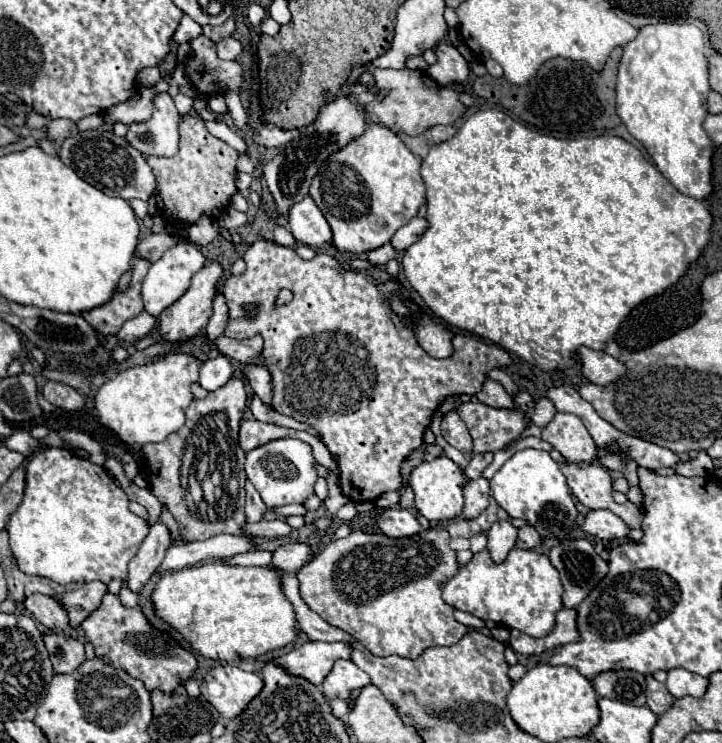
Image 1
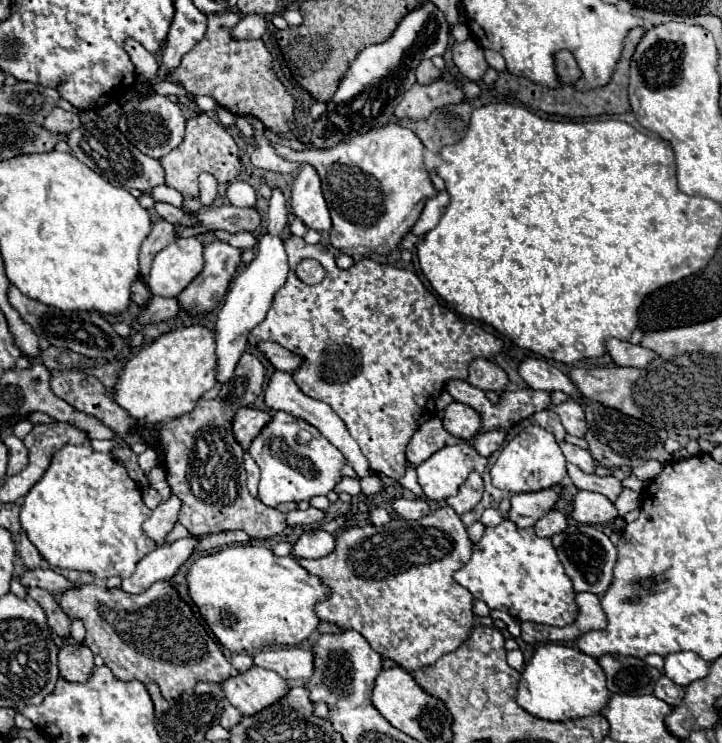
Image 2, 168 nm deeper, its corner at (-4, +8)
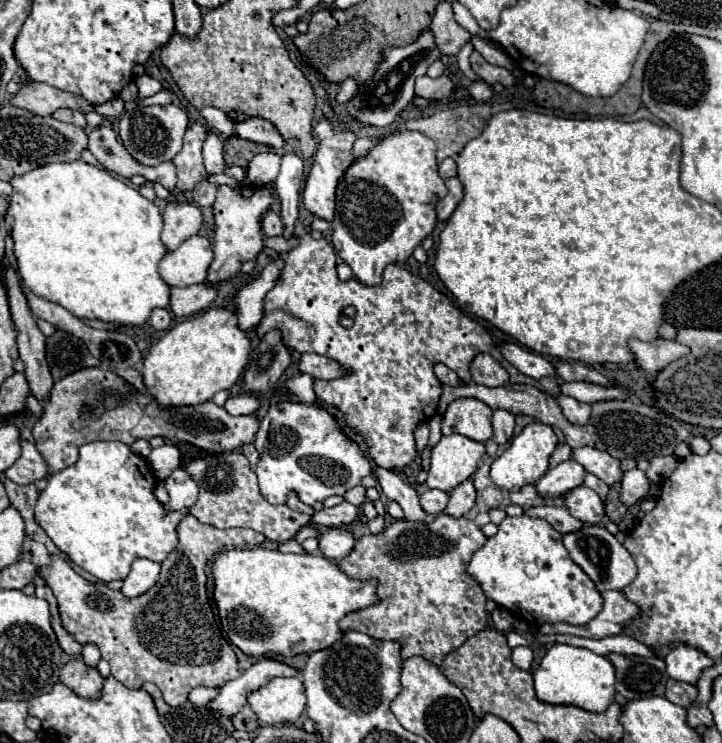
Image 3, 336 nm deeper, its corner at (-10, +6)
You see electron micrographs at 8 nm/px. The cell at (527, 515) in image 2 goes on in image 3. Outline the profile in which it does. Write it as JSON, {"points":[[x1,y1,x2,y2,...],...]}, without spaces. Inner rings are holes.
{"points":[[574,459,562,461,554,469,550,469,542,479,536,481,538,495,544,497,544,499,564,497,568,491,582,485,584,475,586,475,584,467,580,463,576,463]]}

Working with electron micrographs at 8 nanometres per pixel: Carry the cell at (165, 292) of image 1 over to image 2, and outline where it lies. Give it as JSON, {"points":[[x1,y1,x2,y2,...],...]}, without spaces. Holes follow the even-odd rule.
{"points":[[180,237,154,257,148,277,150,293,178,295,202,267,202,243,196,237]]}

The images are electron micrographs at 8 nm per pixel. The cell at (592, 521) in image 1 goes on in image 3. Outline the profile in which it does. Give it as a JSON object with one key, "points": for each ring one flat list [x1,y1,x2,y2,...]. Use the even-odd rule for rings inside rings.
{"points":[[584,485,570,491,564,497,564,505,576,519,580,519,582,523,588,523,588,525,598,525,606,515,606,507,604,507,604,501,600,499,600,495]]}

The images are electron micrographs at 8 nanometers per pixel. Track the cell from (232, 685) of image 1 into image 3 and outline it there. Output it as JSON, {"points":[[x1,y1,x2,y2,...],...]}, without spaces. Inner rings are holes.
{"points":[[298,677,288,679,272,679,266,687,260,687,248,695,248,705,256,713,262,725,278,725,278,723,296,723,306,709,304,685]]}

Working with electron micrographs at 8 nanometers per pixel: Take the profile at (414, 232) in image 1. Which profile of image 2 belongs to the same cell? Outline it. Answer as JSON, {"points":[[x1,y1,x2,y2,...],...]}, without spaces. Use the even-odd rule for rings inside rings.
{"points":[[440,191,436,197,428,199,428,201,426,201,426,207,424,207,420,219,418,219,418,223,412,227,412,233,416,233,418,237,422,237,422,235,426,235,432,227,436,227,436,223,440,221,442,213,444,213,446,207,448,207,448,203,450,203,450,195,448,195,446,191]]}

